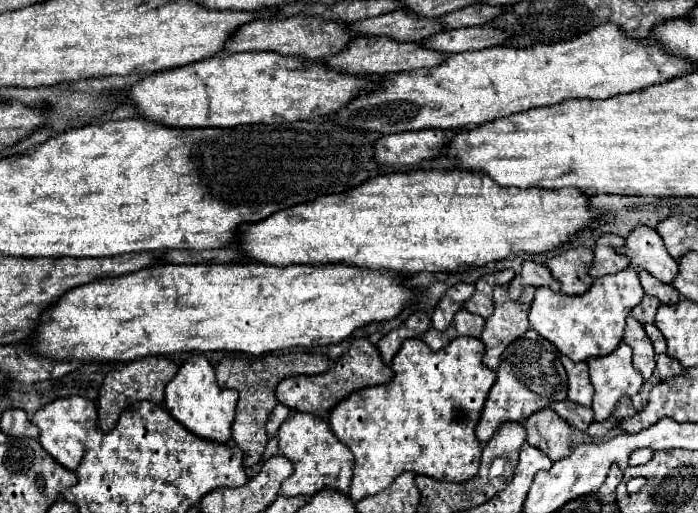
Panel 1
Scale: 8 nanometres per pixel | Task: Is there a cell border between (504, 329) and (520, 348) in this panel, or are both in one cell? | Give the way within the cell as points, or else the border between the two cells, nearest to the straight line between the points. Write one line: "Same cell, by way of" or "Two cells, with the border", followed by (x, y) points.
Two cells, with the border (496, 370), (500, 365), (501, 355), (507, 348), (507, 345), (521, 337), (521, 335), (524, 335), (530, 328)

